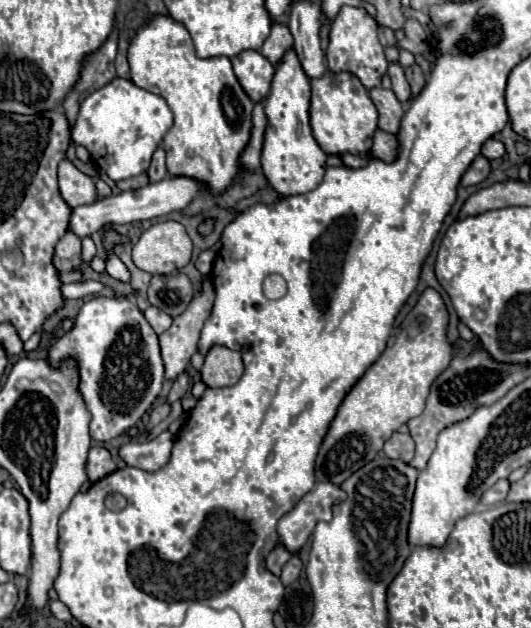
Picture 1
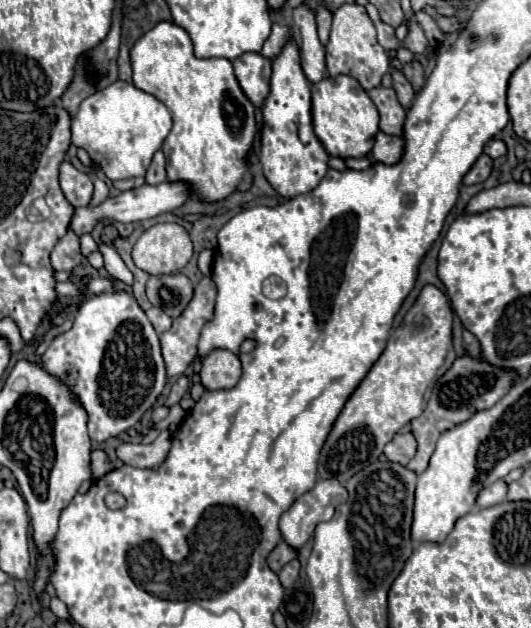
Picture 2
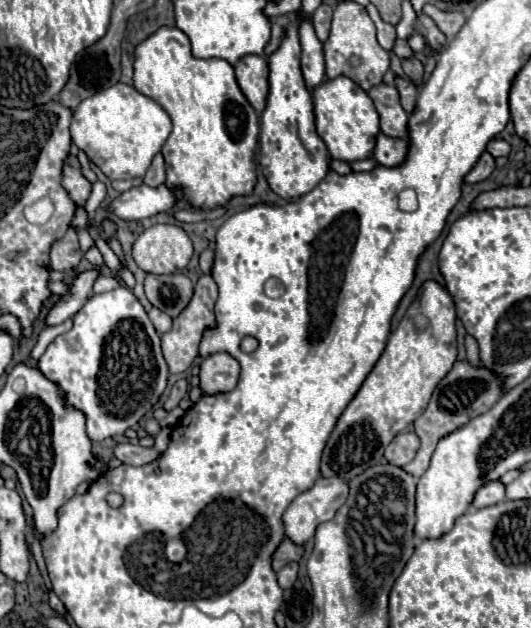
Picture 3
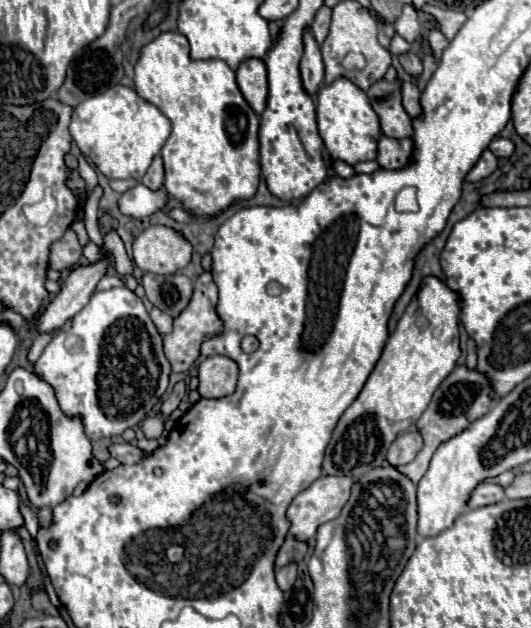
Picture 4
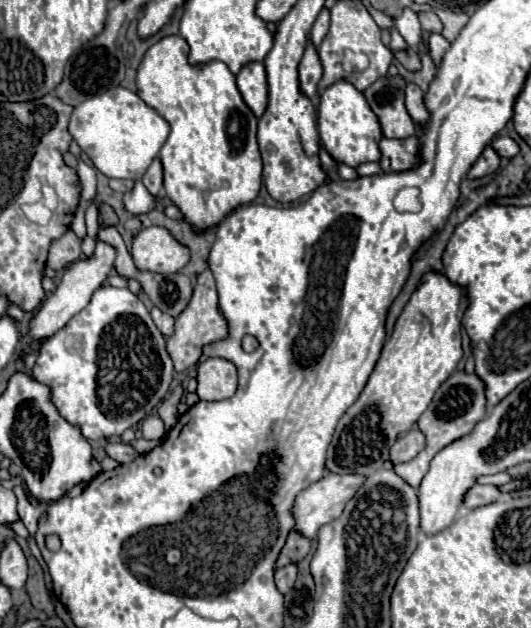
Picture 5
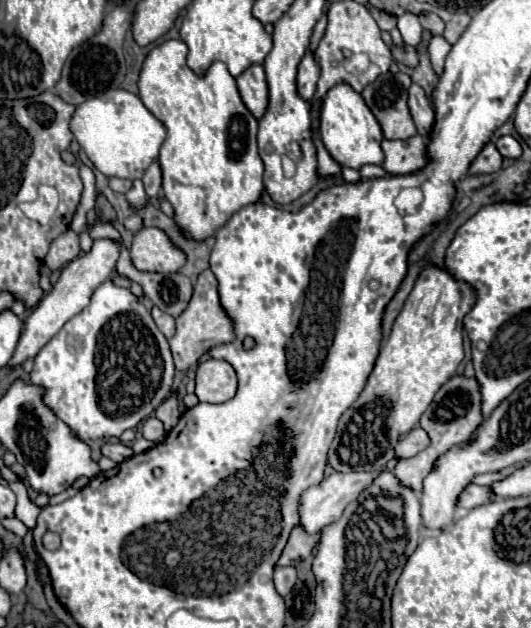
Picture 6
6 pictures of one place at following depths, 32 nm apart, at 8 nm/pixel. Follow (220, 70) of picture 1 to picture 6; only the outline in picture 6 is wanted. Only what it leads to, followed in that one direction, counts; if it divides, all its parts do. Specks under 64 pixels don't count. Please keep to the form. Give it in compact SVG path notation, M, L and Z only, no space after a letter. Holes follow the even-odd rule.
M168 40L154 48L142 66L138 88L144 106L166 128L166 140L160 148L158 162L162 168L164 196L174 208L174 222L186 238L204 242L206 238L216 236L216 232L232 218L234 212L260 200L264 192L264 164L256 146L258 122L244 106L236 88L236 80L230 76L228 68L222 62L214 62L206 76L196 76L186 64L186 54L188 48L182 40Z

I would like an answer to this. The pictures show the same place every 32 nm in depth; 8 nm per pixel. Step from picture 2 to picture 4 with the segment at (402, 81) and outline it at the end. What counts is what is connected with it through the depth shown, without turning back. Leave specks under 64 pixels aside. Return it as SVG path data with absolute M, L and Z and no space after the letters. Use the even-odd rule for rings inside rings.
M402 82L404 92L404 110L410 114L410 118L420 116L420 88L412 82Z

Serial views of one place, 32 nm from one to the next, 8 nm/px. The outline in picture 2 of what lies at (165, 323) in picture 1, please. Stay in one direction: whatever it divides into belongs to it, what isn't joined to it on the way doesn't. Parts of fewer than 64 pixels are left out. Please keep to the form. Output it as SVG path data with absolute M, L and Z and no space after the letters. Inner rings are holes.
M150 308L150 310L146 312L146 316L148 316L148 320L152 322L152 326L154 326L154 330L156 330L158 334L166 332L166 330L172 326L172 318L170 318L168 314L164 314L160 308Z

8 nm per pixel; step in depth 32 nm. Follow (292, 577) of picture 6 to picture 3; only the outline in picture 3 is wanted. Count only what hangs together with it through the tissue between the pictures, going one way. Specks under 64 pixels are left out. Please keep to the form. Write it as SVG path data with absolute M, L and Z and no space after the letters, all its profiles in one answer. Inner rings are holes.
M296 562L286 564L276 576L278 576L278 584L280 584L282 590L292 588L292 584L296 582L296 576L298 576L298 564L296 564Z

